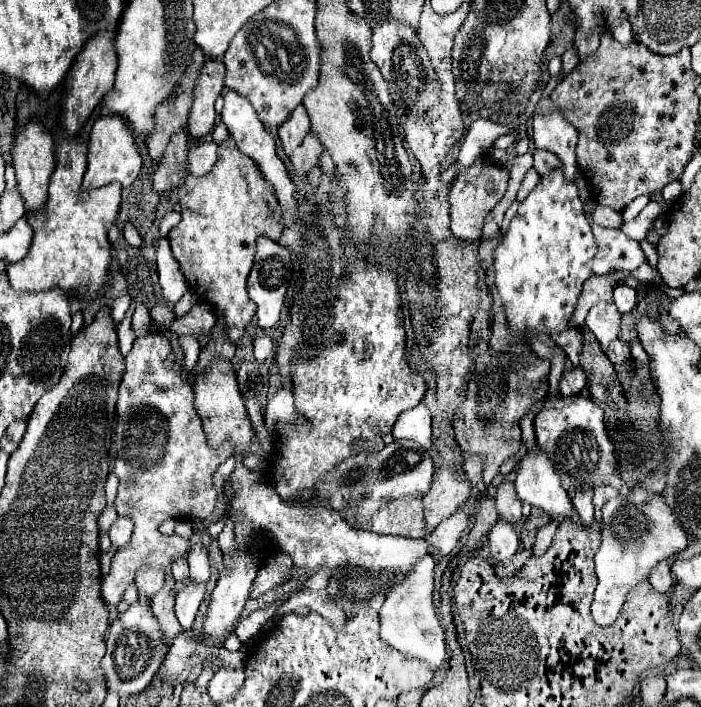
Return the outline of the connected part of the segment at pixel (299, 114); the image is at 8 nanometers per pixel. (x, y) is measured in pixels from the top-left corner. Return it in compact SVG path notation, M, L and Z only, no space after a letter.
M297 105L289 113L289 117L279 125L279 137L281 137L283 149L287 155L301 145L301 141L309 133L309 129L311 129L309 127L309 115L307 115L303 105Z

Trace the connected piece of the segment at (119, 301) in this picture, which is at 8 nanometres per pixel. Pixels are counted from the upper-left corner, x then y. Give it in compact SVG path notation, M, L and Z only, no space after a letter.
M125 291L121 297L117 297L117 299L113 301L113 319L115 319L115 323L119 323L119 321L123 319L123 315L125 315L125 311L127 311L129 303L131 303L129 291Z

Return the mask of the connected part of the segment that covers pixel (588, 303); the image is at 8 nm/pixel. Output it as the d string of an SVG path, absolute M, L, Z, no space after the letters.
M615 273L609 275L593 275L583 283L583 291L577 303L577 309L571 317L571 327L581 327L589 309L593 305L597 305L601 299L611 299L611 291L613 287L619 283L619 277Z

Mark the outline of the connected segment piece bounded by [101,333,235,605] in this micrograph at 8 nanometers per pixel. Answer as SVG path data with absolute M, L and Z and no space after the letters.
M145 335L135 339L133 349L127 353L127 369L119 387L119 401L117 401L117 429L115 429L115 443L117 443L117 461L113 467L113 473L119 477L119 491L115 499L117 513L127 513L135 521L135 531L131 535L131 541L121 547L113 561L111 571L103 579L101 593L107 605L117 605L125 589L135 581L135 575L141 567L161 567L167 573L169 579L169 563L173 559L183 557L189 551L189 542L183 538L175 538L174 544L170 543L170 537L159 533L159 525L165 519L205 519L215 509L217 491L213 485L213 475L219 469L221 463L225 463L233 453L235 447L229 443L223 443L221 447L213 449L209 447L205 433L201 429L201 419L197 411L193 409L193 389L183 379L181 371L175 369L175 359L171 357L171 343L165 335Z

